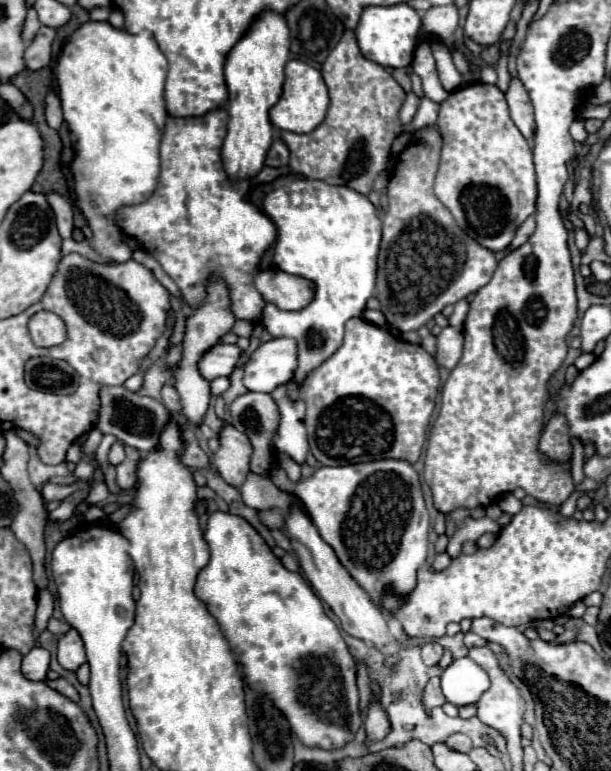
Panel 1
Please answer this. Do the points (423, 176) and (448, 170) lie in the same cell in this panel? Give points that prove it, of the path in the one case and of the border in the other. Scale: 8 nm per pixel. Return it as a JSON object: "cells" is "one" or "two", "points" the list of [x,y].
{"cells":"two","points":[[436,176],[438,166]]}

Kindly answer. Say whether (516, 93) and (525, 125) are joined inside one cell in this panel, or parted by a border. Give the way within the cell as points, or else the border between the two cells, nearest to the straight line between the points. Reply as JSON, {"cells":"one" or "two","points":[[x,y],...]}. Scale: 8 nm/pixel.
{"cells":"one","points":[[516,106]]}

